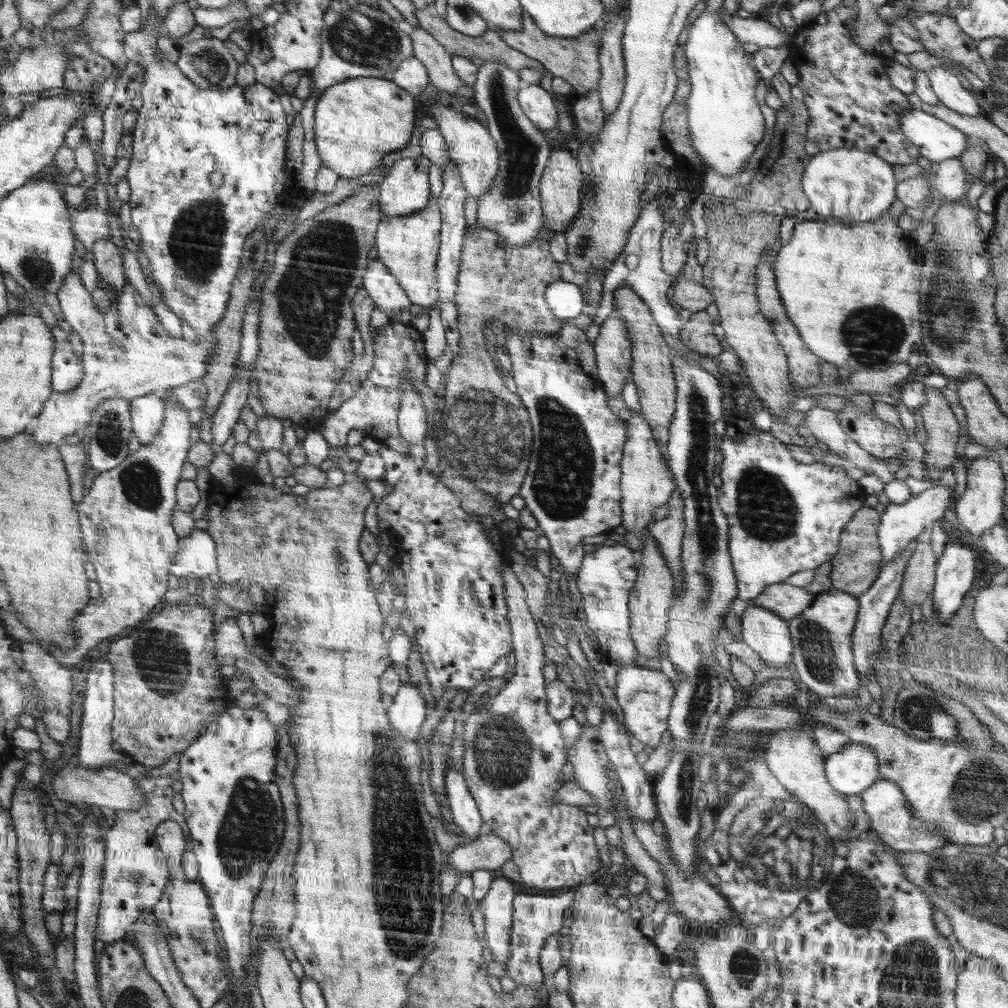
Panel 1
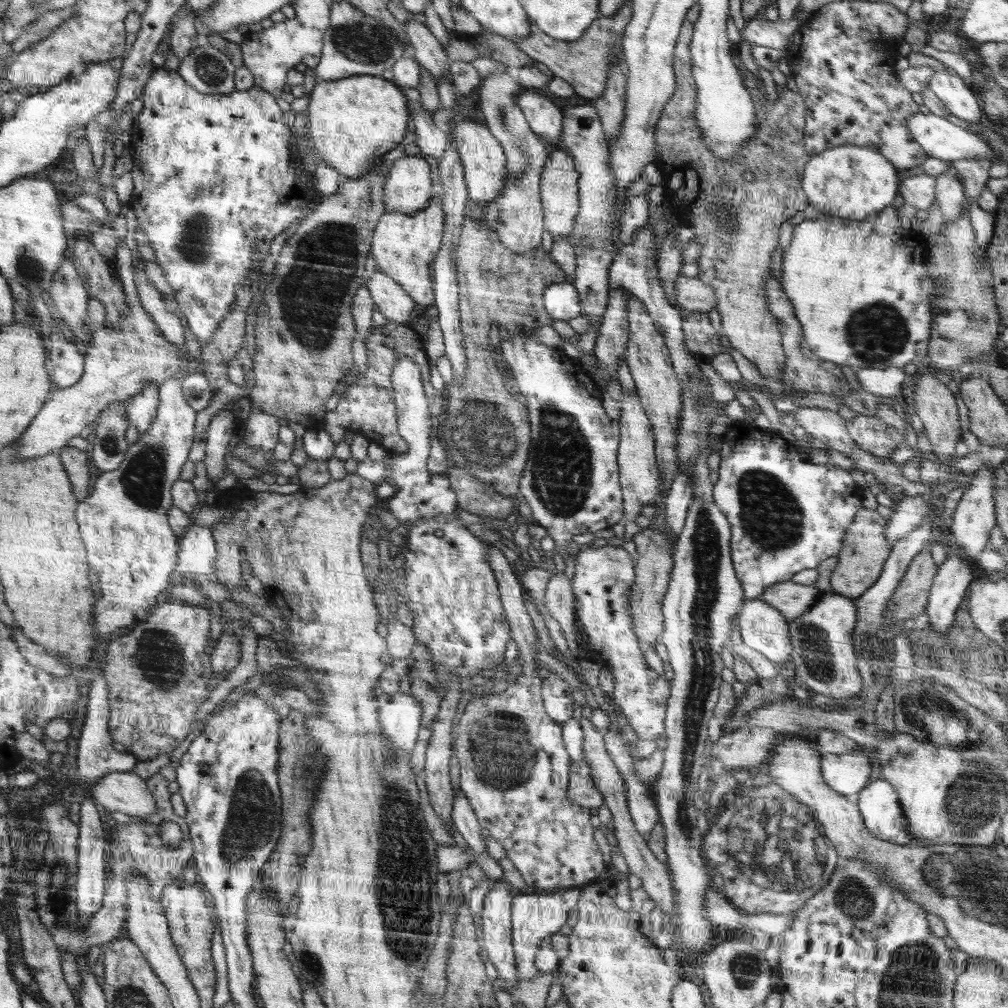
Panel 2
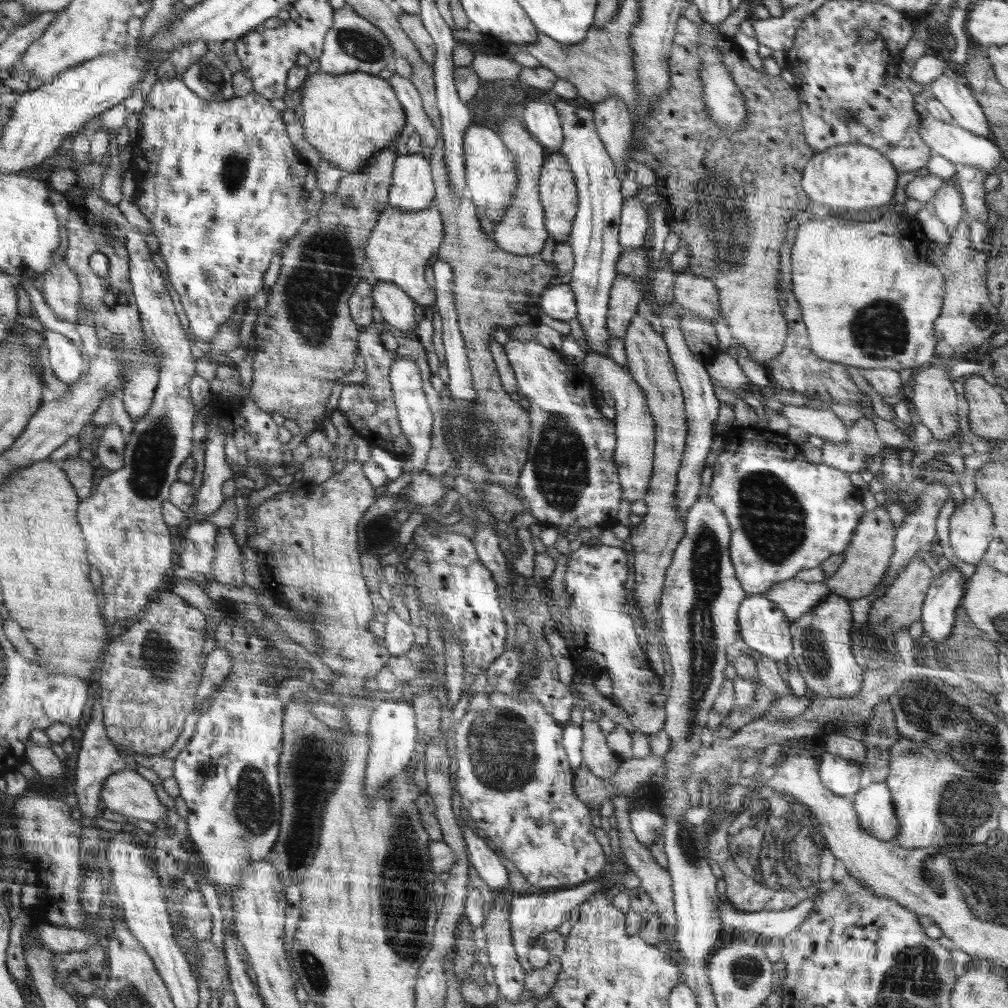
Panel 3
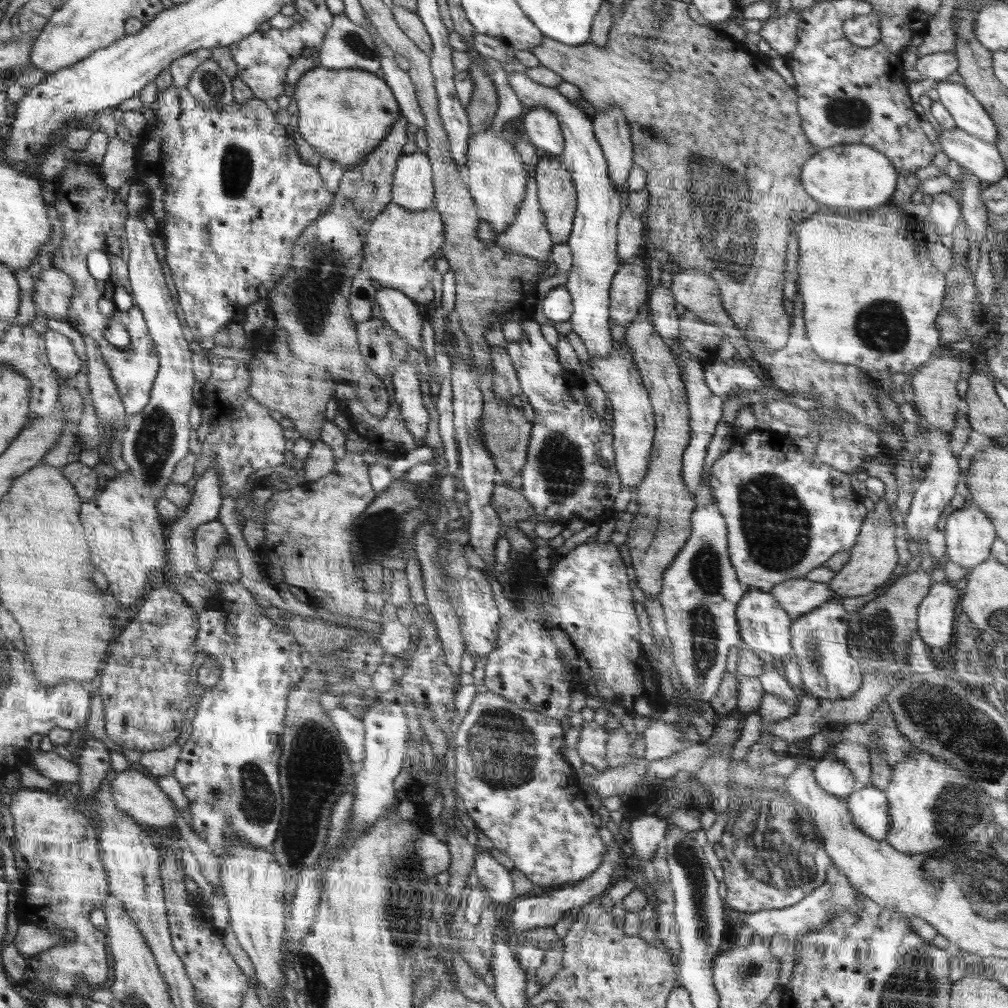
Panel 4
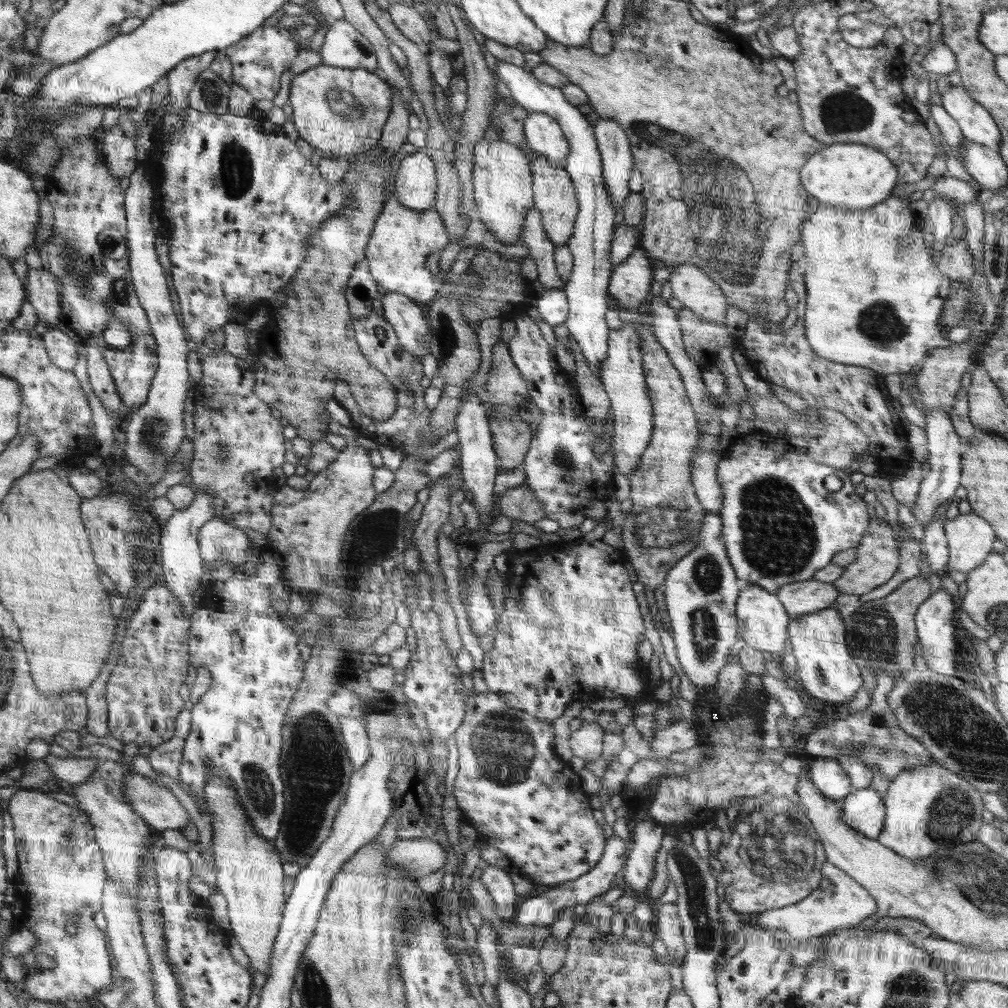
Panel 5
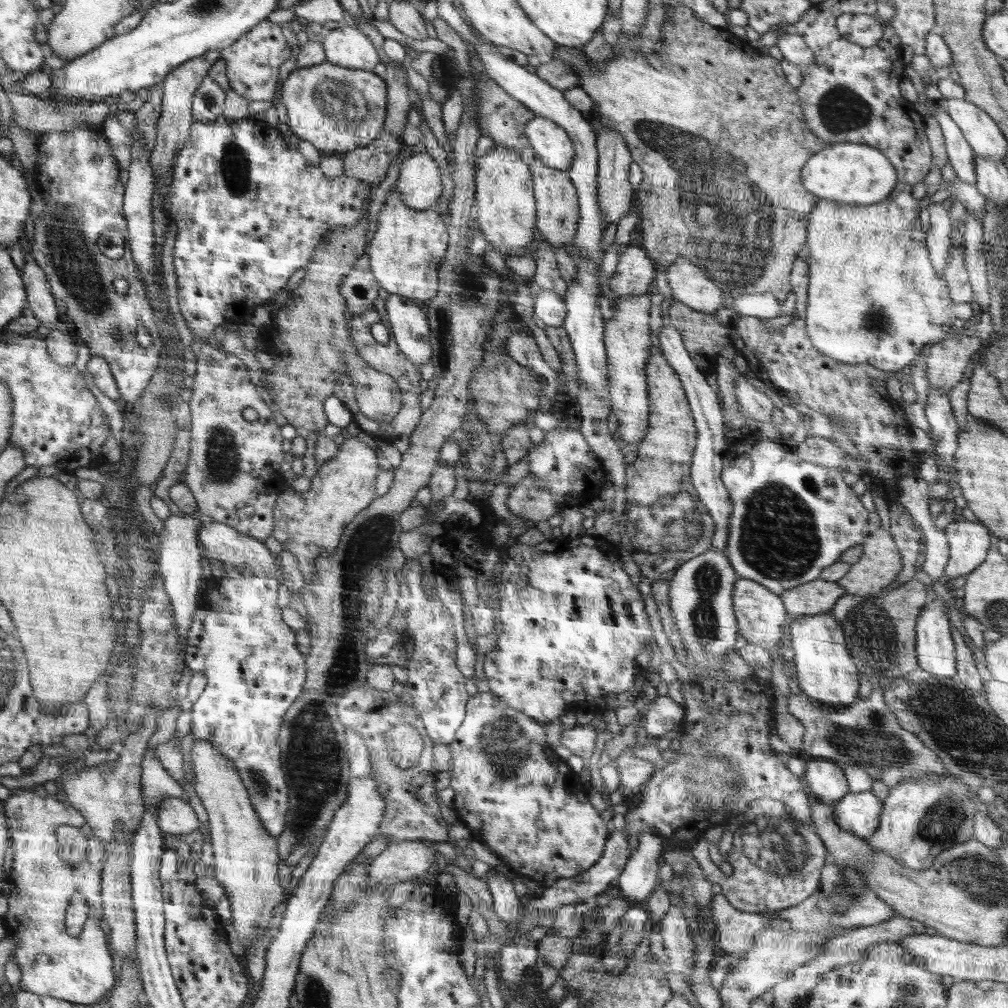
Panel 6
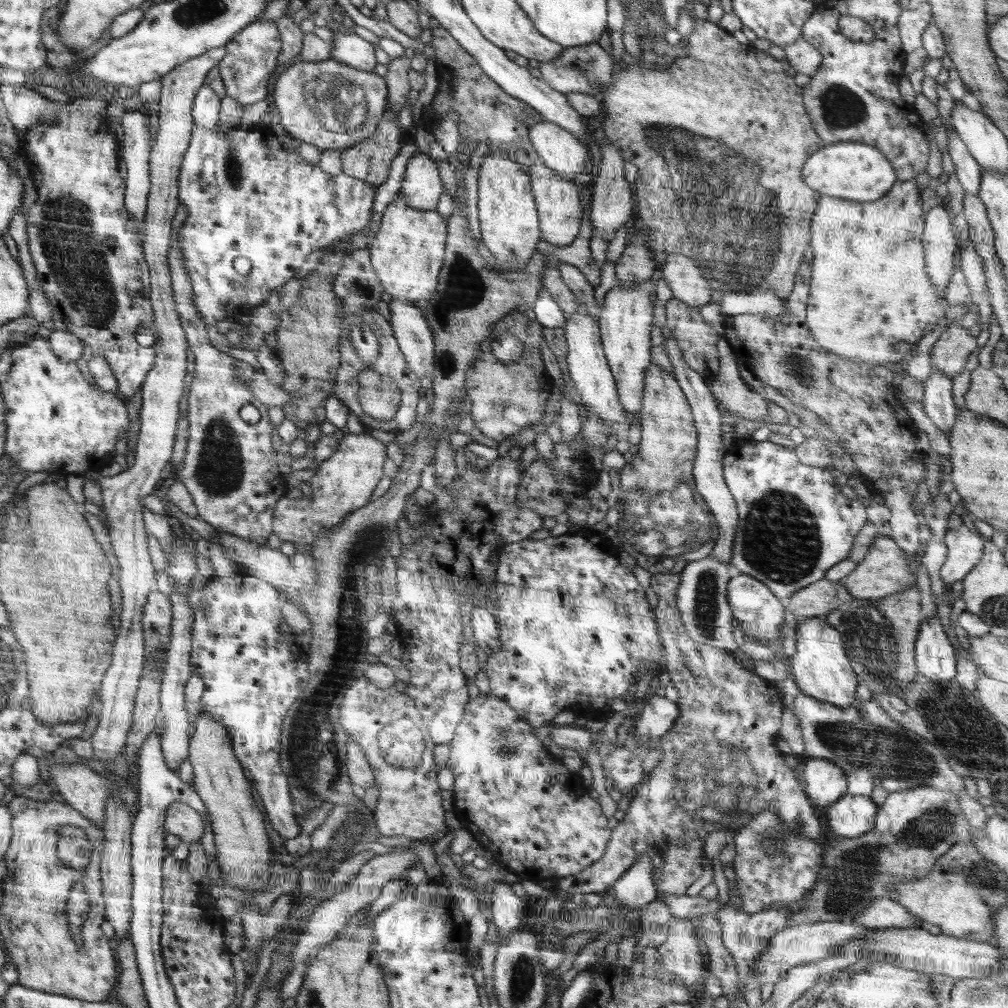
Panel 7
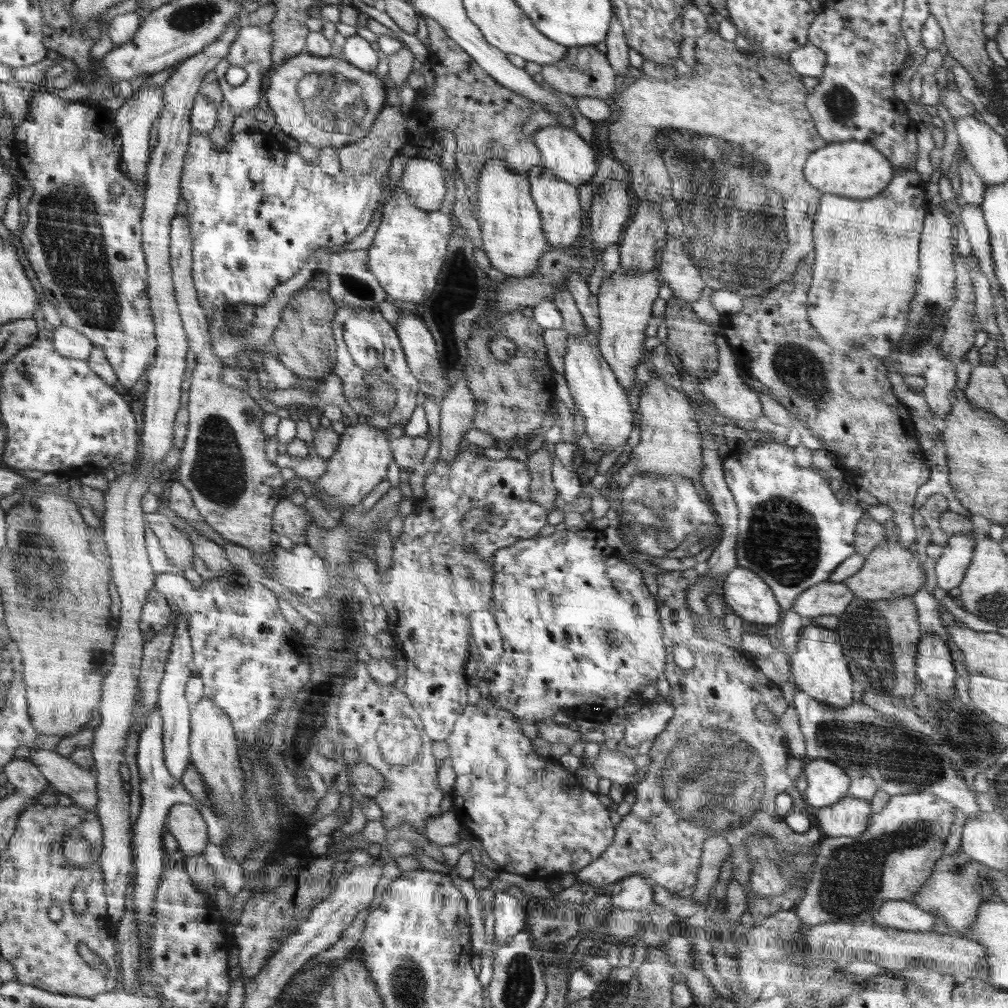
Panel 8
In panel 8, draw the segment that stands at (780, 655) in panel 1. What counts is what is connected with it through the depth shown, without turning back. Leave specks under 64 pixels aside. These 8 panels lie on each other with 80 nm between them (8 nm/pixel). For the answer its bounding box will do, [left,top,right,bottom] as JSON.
[722,566,783,632]

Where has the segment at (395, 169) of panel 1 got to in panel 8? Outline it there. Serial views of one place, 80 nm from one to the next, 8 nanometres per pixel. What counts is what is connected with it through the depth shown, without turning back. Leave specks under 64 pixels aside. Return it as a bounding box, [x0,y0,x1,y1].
[402,158,446,211]

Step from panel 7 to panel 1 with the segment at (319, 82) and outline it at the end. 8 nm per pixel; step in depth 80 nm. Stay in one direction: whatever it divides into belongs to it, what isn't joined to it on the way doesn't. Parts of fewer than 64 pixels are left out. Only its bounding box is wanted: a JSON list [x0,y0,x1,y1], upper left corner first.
[314,75,414,179]

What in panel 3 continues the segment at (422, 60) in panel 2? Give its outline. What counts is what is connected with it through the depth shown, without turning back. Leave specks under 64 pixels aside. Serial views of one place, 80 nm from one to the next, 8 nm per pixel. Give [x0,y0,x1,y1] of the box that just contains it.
[397,11,437,67]

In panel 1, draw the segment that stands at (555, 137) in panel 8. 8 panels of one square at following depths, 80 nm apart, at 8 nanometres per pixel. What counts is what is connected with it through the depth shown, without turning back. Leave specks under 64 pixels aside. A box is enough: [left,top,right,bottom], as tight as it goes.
[517,85,558,133]

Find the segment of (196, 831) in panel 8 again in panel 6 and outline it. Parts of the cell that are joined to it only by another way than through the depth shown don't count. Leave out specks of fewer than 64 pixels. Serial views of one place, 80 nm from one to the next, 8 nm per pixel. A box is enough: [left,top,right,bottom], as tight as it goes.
[157,797,199,834]

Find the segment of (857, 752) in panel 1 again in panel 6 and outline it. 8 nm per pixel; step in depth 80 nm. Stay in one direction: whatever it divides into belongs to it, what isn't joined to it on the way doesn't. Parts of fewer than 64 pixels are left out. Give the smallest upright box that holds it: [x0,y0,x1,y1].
[802,758,850,804]

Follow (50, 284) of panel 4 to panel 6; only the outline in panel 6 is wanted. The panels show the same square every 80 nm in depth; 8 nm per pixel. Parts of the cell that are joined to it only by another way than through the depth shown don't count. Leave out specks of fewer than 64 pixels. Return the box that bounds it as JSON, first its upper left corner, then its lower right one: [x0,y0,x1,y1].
[22,250,59,324]

